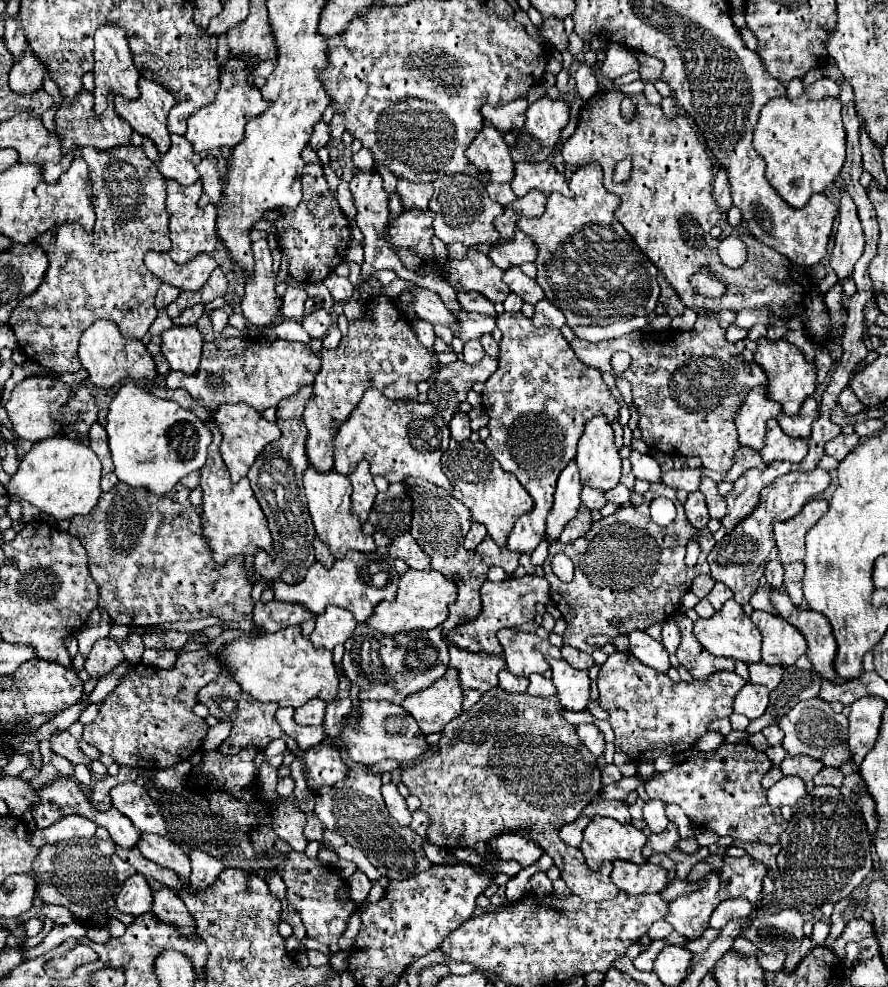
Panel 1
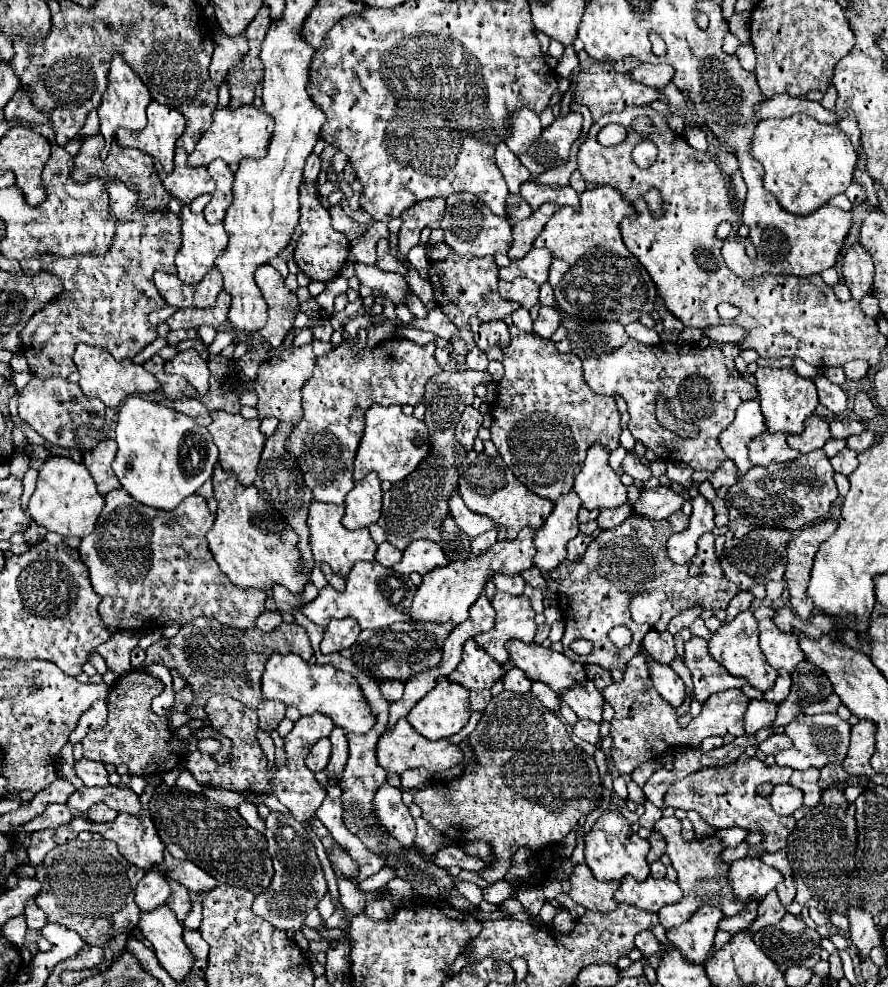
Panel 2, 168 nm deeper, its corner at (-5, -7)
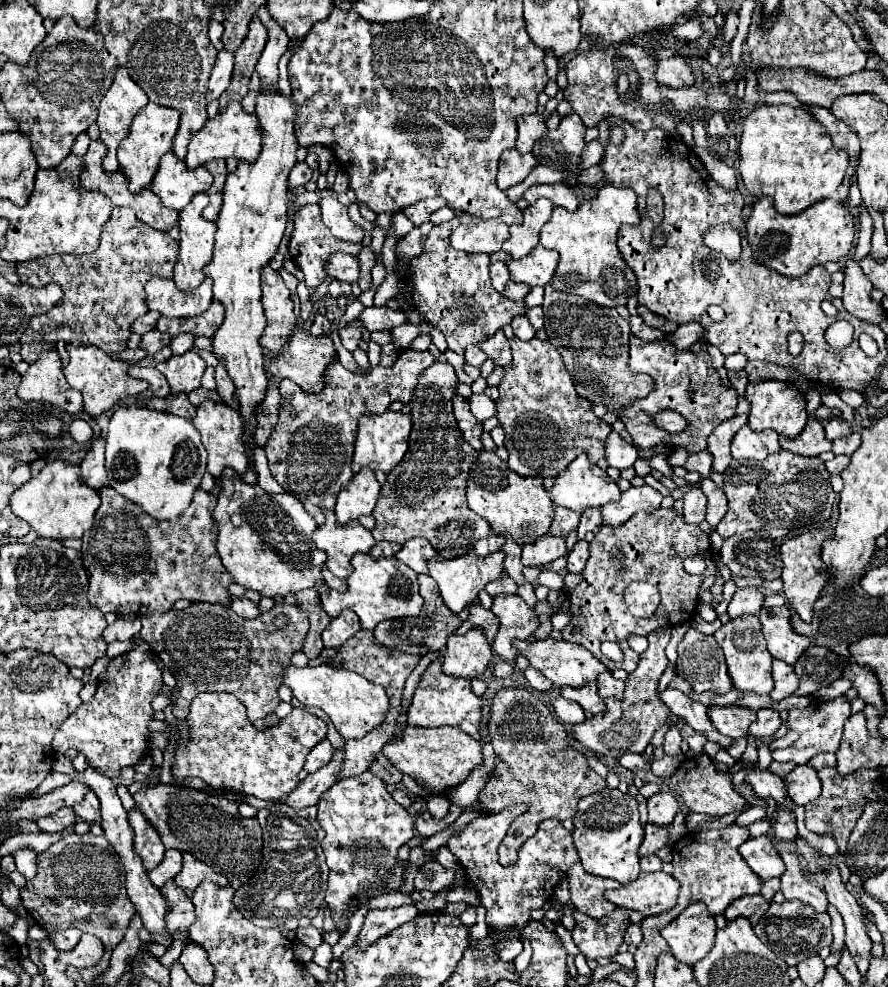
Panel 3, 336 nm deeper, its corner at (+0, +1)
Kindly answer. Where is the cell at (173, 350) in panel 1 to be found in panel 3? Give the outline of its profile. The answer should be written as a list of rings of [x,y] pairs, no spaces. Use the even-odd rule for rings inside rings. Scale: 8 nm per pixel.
[[[188,350],[186,354],[170,356],[166,362],[160,362],[156,368],[168,378],[172,394],[180,394],[180,392],[188,394],[200,388],[200,380],[206,364],[194,350]]]

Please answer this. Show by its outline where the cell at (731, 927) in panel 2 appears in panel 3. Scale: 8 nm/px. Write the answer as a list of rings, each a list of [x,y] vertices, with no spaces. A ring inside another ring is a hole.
[[[756,894],[756,896],[744,896],[744,898],[734,900],[734,902],[726,908],[724,918],[726,918],[726,920],[734,920],[734,918],[738,918],[738,916],[744,916],[744,918],[748,918],[750,924],[754,926],[766,910],[768,910],[768,902],[766,902],[760,894]]]

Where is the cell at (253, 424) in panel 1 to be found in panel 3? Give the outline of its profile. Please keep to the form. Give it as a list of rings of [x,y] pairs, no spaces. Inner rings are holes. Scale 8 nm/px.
[[[206,400],[196,408],[196,416],[194,416],[194,426],[198,428],[200,436],[202,436],[202,444],[208,450],[208,472],[218,478],[226,468],[236,470],[238,474],[244,474],[248,468],[248,454],[246,454],[246,446],[244,446],[244,422],[240,412],[236,412],[234,408],[222,404],[222,402],[212,402]]]

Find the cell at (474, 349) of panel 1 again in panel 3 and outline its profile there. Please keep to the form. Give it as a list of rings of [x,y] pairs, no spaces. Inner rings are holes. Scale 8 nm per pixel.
[[[470,344],[470,346],[466,348],[466,352],[464,352],[464,358],[466,358],[466,362],[472,364],[472,366],[482,366],[484,360],[486,360],[486,354],[484,354],[478,346]]]

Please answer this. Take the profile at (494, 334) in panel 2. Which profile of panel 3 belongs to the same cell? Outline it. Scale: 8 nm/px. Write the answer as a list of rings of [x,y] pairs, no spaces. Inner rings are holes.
[[[498,330],[494,336],[490,336],[488,340],[478,344],[498,366],[508,366],[512,362],[510,356],[510,340],[504,336],[502,330]]]

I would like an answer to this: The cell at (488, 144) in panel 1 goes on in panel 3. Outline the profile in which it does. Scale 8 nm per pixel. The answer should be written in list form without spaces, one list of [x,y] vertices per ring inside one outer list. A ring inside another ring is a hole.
[[[504,150],[500,156],[500,168],[498,168],[498,178],[496,184],[500,190],[508,190],[510,186],[522,182],[530,170],[538,164],[534,154],[520,154],[518,150]]]

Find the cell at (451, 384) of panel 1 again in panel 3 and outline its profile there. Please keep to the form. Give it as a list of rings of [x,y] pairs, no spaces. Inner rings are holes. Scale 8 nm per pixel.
[[[434,362],[424,370],[424,374],[418,378],[418,386],[414,390],[414,398],[410,402],[410,416],[412,416],[412,431],[410,434],[410,446],[402,462],[388,474],[386,484],[381,487],[378,504],[374,508],[376,528],[372,530],[372,536],[376,540],[388,540],[396,544],[404,544],[414,536],[422,536],[430,540],[436,552],[442,554],[442,558],[456,558],[462,554],[468,554],[476,540],[490,534],[490,524],[474,514],[466,504],[466,480],[468,470],[472,462],[476,460],[476,450],[464,442],[456,418],[452,414],[452,398],[456,394],[454,386],[458,384],[456,372],[448,362]]]

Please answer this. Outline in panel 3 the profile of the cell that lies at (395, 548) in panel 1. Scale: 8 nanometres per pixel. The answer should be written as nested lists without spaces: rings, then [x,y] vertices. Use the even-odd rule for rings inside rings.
[[[412,538],[396,554],[396,558],[400,562],[404,562],[406,566],[410,566],[418,574],[426,574],[428,572],[426,562],[430,558],[434,558],[434,556],[436,556],[436,550],[430,546],[430,542],[426,542],[426,538]]]

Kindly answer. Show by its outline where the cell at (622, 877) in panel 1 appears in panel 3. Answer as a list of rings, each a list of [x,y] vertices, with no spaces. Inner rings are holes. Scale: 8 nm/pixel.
[[[640,872],[640,876],[616,890],[606,890],[606,900],[620,908],[638,910],[644,916],[660,914],[676,906],[680,884],[666,872]]]

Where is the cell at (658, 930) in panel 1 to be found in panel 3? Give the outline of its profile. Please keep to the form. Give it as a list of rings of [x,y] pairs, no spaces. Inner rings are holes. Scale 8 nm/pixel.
[[[630,924],[630,926],[626,928],[624,942],[626,942],[626,944],[636,944],[636,946],[642,942],[642,932],[640,932],[640,926],[638,926],[638,924]]]

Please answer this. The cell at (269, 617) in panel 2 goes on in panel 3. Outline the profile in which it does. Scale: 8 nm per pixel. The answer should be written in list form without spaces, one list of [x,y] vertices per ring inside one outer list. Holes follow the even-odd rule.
[[[232,596],[232,606],[230,606],[238,616],[242,618],[258,618],[260,616],[260,608],[258,604],[246,600],[246,598],[236,598]]]

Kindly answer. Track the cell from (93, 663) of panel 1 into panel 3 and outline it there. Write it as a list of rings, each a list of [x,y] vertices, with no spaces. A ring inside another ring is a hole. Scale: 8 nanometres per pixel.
[[[128,614],[128,616],[118,616],[118,620],[112,626],[106,626],[104,630],[104,640],[106,644],[112,644],[116,640],[124,642],[134,638],[140,632],[140,618],[136,614]]]

